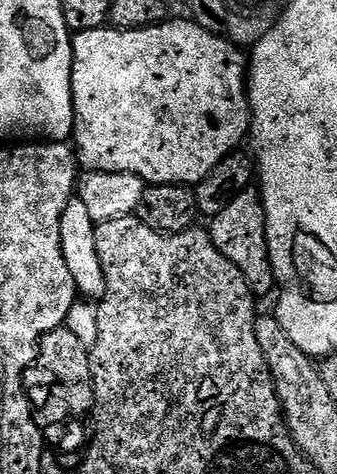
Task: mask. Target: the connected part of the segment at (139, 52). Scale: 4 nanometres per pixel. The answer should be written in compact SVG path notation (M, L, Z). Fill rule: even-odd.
M186 19L163 21L152 27L142 27L138 31L120 31L113 26L97 27L91 31L80 31L73 36L74 60L72 61L72 97L74 98L73 146L77 158L86 169L94 171L123 171L129 175L139 175L147 184L196 185L214 166L228 154L237 152L242 142L247 142L252 131L250 97L248 94L248 59L237 42L221 34L204 29L199 23Z

